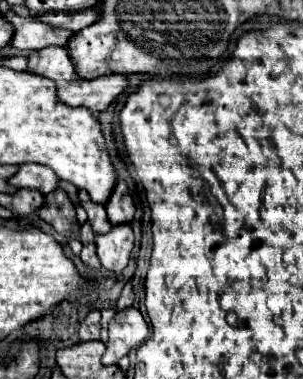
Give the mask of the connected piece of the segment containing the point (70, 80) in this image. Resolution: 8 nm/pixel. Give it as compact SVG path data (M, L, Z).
M45 47L45 49L33 51L29 55L27 63L29 63L29 71L31 73L47 77L47 79L51 79L51 81L57 83L57 97L65 105L69 105L69 107L85 107L91 113L105 111L107 105L111 101L115 101L117 95L127 87L123 75L105 75L105 77L99 77L99 79L93 79L93 81L83 81L81 77L77 77L77 73L73 69L73 63L71 63L69 53L67 53L65 47Z

